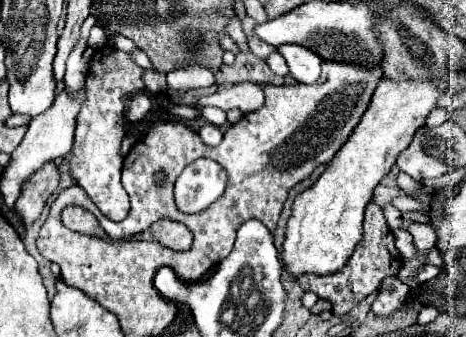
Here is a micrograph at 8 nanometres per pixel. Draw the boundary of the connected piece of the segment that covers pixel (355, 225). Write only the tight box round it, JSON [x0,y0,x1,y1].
[283,79,441,279]

